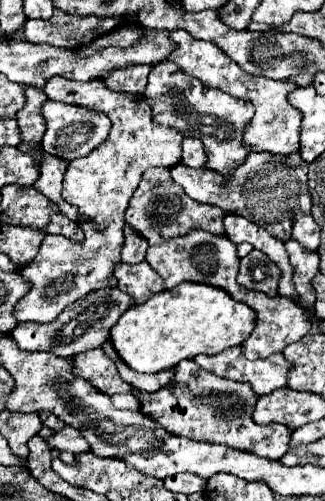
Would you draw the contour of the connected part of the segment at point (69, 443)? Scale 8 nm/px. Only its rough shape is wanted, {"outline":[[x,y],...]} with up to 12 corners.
{"outline":[[65,425],[47,443],[53,451],[85,453],[89,443]]}

